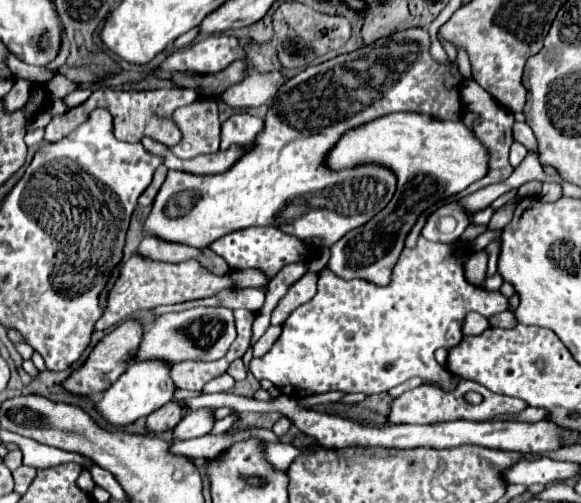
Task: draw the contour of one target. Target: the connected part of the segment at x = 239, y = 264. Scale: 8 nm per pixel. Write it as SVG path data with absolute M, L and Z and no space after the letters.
M253 226L253 228L243 228L243 230L235 230L233 234L225 234L221 238L217 238L215 242L209 244L209 250L213 250L217 256L221 256L231 268L255 268L261 270L269 280L275 278L275 274L293 262L309 262L319 254L319 248L313 246L305 240L299 240L297 236L285 234L283 230L275 228L275 226Z

